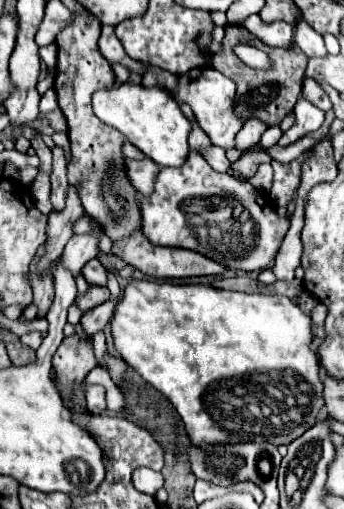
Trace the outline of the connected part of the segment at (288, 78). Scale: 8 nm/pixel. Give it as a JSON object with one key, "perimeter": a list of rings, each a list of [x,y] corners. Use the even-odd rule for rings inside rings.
{"perimeter":[[[227,25],[225,27],[225,37],[223,37],[223,51],[213,55],[213,69],[221,71],[223,75],[227,75],[229,79],[233,79],[237,83],[237,93],[239,93],[239,105],[237,105],[237,113],[241,113],[245,119],[251,117],[261,117],[265,123],[269,125],[279,125],[281,119],[293,111],[299,93],[301,93],[301,85],[303,85],[303,77],[305,77],[305,67],[307,67],[307,57],[301,53],[301,49],[293,43],[291,47],[269,47],[265,45],[261,39],[257,39],[255,35],[251,35],[243,25]],[[237,43],[249,43],[259,47],[261,51],[265,51],[271,59],[271,67],[269,71],[261,71],[261,69],[253,69],[247,67],[235,53],[233,47]]]}

